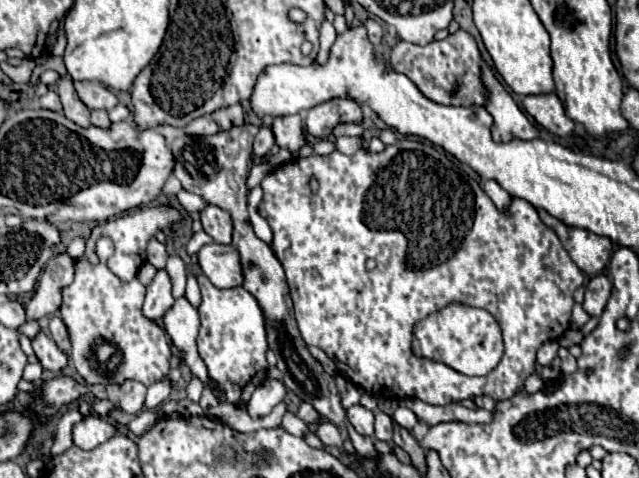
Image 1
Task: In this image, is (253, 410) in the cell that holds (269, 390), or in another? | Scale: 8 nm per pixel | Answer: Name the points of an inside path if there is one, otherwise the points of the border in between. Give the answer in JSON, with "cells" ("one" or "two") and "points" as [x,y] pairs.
{"cells":"one","points":[[265,401]]}

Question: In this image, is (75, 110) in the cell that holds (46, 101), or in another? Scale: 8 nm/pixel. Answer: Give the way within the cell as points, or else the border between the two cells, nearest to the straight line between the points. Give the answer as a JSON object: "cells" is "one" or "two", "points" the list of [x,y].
{"cells":"two","points":[[53,87],[55,92],[57,92],[60,101],[62,102],[63,113]]}

